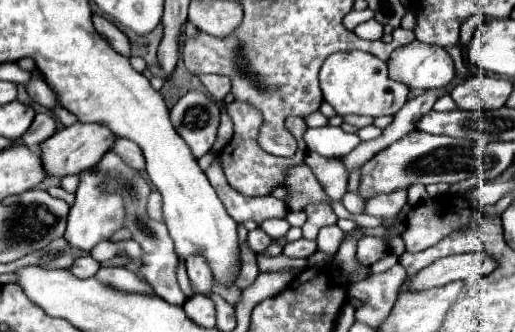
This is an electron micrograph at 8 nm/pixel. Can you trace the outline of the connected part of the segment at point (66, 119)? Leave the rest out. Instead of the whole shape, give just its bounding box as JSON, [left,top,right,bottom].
[52,102,76,126]

